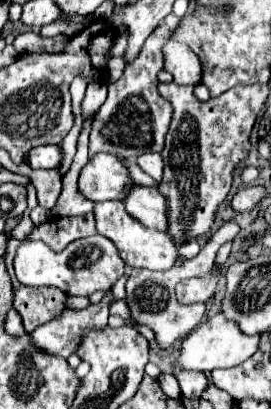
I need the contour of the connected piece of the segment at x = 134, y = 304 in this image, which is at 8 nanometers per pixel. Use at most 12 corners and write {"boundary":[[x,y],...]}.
{"boundary":[[235,221],[211,235],[197,257],[169,271],[131,269],[131,319],[161,349],[187,337],[205,307],[177,307],[175,285],[211,271]]}

